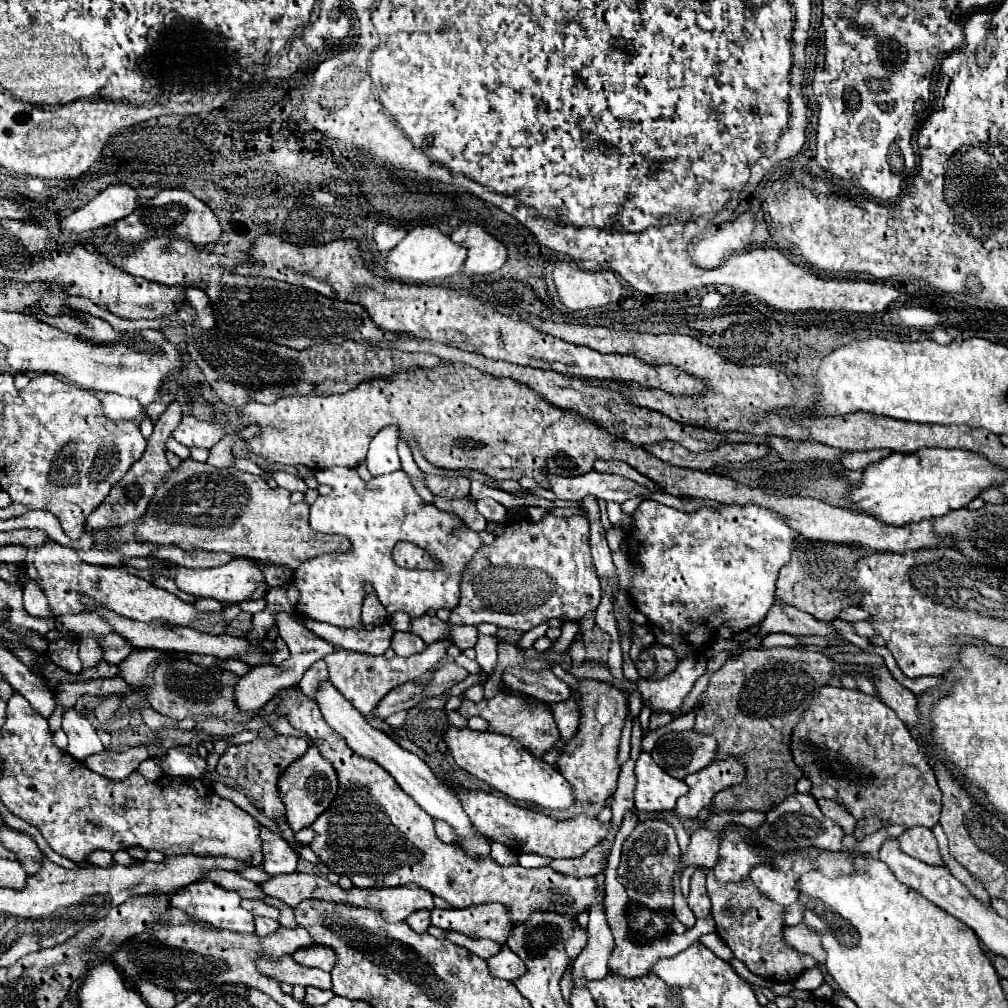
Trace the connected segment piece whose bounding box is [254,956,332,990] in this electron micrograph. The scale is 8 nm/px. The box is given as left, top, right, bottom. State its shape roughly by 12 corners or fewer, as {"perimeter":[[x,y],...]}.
{"perimeter":[[260,956],[260,974],[280,984],[332,986],[328,972],[302,966],[292,956]]}

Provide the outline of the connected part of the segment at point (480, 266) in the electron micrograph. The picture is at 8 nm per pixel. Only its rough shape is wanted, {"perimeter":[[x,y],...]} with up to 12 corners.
{"perimeter":[[478,224],[452,240],[468,248],[466,274],[490,274],[506,262],[506,246]]}

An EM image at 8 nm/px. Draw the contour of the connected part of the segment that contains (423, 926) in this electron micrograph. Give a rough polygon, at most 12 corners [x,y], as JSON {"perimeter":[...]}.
{"perimeter":[[420,910],[406,918],[416,932],[426,932],[430,926],[430,912]]}

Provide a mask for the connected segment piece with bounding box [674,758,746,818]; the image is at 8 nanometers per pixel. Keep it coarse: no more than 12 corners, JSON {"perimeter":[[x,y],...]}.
{"perimeter":[[738,758],[710,762],[684,778],[690,792],[674,812],[696,818],[714,794],[742,784]]}

